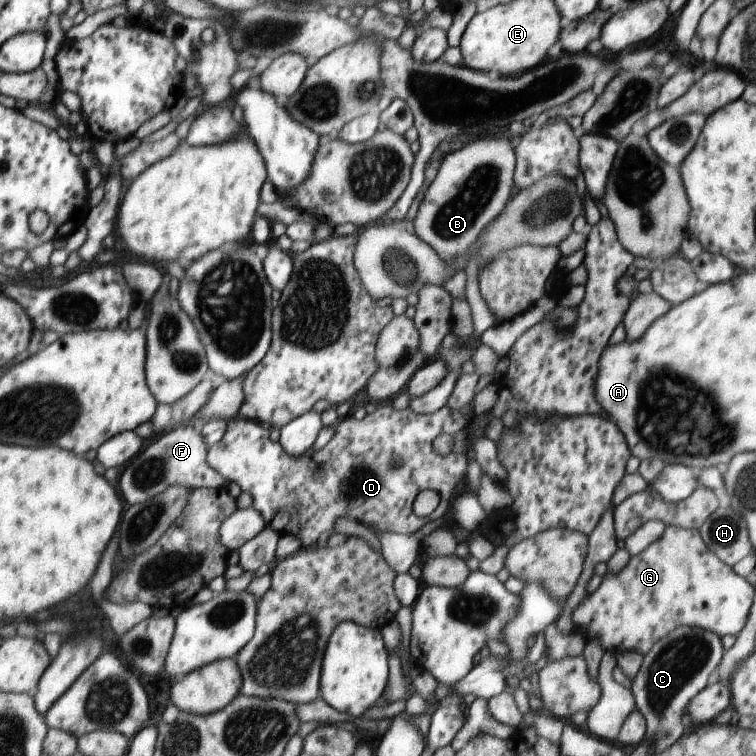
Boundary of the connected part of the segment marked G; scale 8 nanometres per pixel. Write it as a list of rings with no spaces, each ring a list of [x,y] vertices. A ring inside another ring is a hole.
[[[665,526],[663,534],[659,540],[655,540],[653,544],[649,544],[647,548],[639,552],[636,556],[630,556],[625,568],[619,570],[617,574],[607,574],[605,573],[602,576],[601,584],[599,588],[596,588],[593,592],[590,592],[579,604],[577,608],[571,612],[571,622],[575,624],[576,632],[579,632],[587,640],[589,638],[595,638],[599,642],[599,648],[605,651],[606,659],[610,660],[612,655],[616,652],[622,652],[625,650],[631,650],[633,652],[639,652],[639,654],[649,653],[649,650],[652,650],[653,644],[661,638],[665,638],[671,633],[674,629],[677,629],[677,626],[695,626],[695,628],[703,628],[705,630],[711,631],[717,636],[725,636],[725,634],[735,636],[737,632],[740,632],[741,628],[744,628],[743,624],[745,618],[748,618],[747,612],[751,612],[751,598],[753,596],[753,588],[743,580],[743,577],[737,576],[729,565],[723,564],[716,556],[713,554],[701,540],[698,530],[687,530],[684,528],[679,528],[676,526]]]

